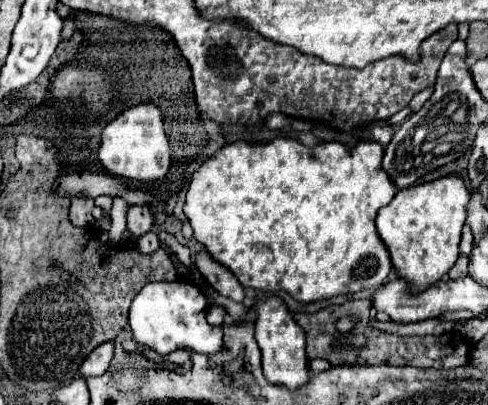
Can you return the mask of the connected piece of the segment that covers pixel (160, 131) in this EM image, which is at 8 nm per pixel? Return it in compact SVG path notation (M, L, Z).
M139 104L125 110L101 134L99 162L109 176L119 176L137 182L159 182L169 170L169 140L165 136L161 110L153 104Z

